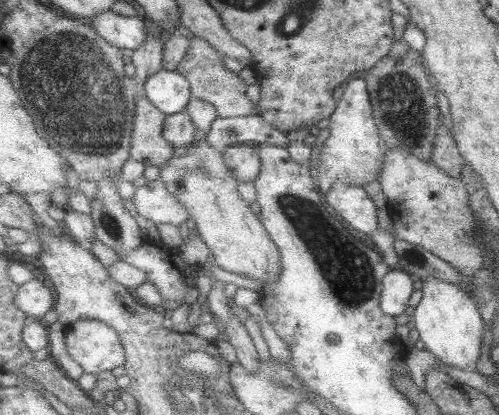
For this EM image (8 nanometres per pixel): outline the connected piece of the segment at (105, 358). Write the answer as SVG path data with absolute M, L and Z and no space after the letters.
M79 320L67 326L67 343L71 357L87 373L115 370L127 363L120 333L101 320Z

